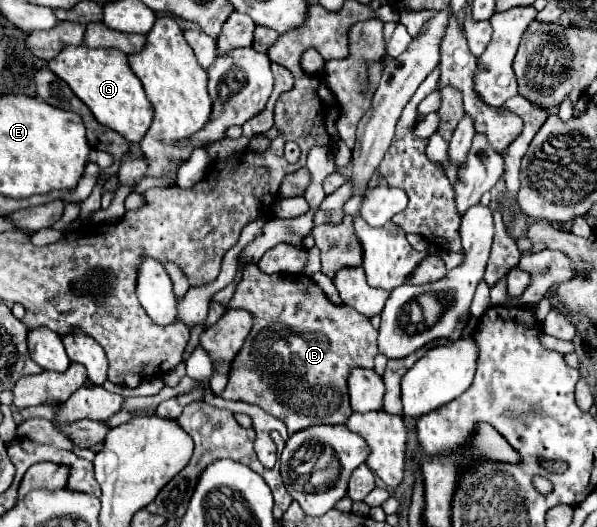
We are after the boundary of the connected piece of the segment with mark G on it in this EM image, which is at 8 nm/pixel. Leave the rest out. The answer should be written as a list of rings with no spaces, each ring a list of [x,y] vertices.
[[[65,46],[65,50],[61,50],[61,54],[49,62],[49,68],[71,86],[71,90],[89,106],[93,116],[103,126],[119,132],[133,144],[143,140],[153,120],[153,108],[123,52],[111,48],[95,50],[85,46]]]

